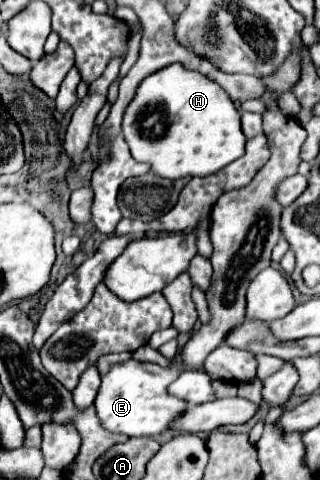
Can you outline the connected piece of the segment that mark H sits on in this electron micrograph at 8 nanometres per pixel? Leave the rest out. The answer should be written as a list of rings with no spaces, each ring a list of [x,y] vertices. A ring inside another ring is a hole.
[[[171,64],[141,82],[123,116],[123,134],[137,162],[149,162],[161,178],[209,176],[245,154],[241,114],[229,94],[213,80]],[[145,120],[157,120],[155,134],[145,130]]]

